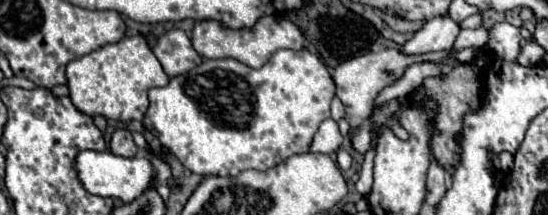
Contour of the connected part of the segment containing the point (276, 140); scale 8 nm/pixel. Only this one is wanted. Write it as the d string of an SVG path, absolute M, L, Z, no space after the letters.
M277 51L261 69L251 69L235 59L203 61L183 75L171 77L167 87L149 91L149 111L143 125L159 137L189 171L199 175L237 177L245 169L271 169L295 153L307 153L319 123L329 117L335 83L319 57L301 51Z

